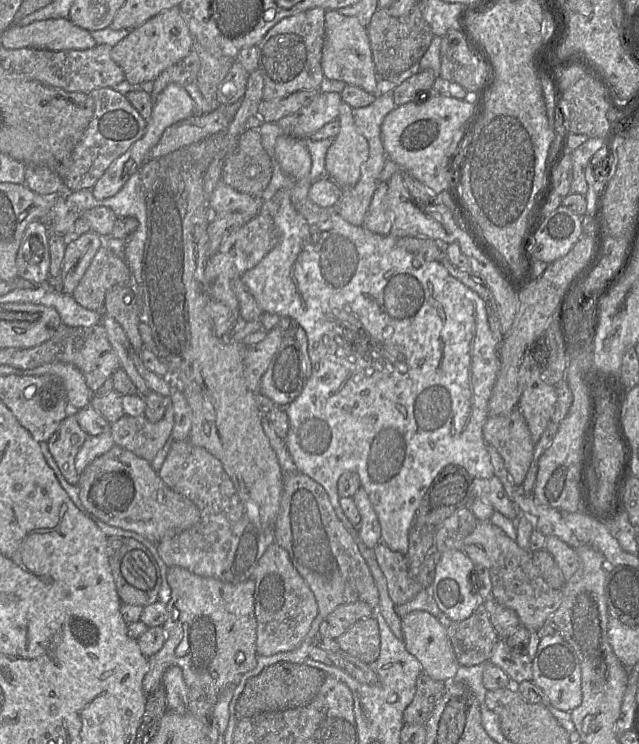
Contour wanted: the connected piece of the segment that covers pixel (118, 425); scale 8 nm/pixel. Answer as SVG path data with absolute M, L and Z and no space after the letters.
M170 404L158 422L150 422L145 416L123 415L110 425L115 445L151 462L156 454L171 441L174 426L174 409Z

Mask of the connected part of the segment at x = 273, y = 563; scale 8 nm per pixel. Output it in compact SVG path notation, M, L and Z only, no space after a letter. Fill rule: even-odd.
M272 543L260 558L250 579L255 582L258 655L271 656L298 648L318 615L318 605L310 587L293 566L288 552Z

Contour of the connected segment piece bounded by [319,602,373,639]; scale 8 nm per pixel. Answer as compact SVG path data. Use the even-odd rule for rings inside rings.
M365 602L342 604L324 618L319 627L319 634L337 639L355 622L371 616L373 609Z

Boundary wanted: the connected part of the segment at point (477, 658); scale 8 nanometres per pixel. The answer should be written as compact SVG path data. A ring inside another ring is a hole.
M480 604L473 614L463 621L452 621L445 614L436 618L445 627L457 661L461 666L475 666L490 661L493 650L500 638L491 623L485 604Z

